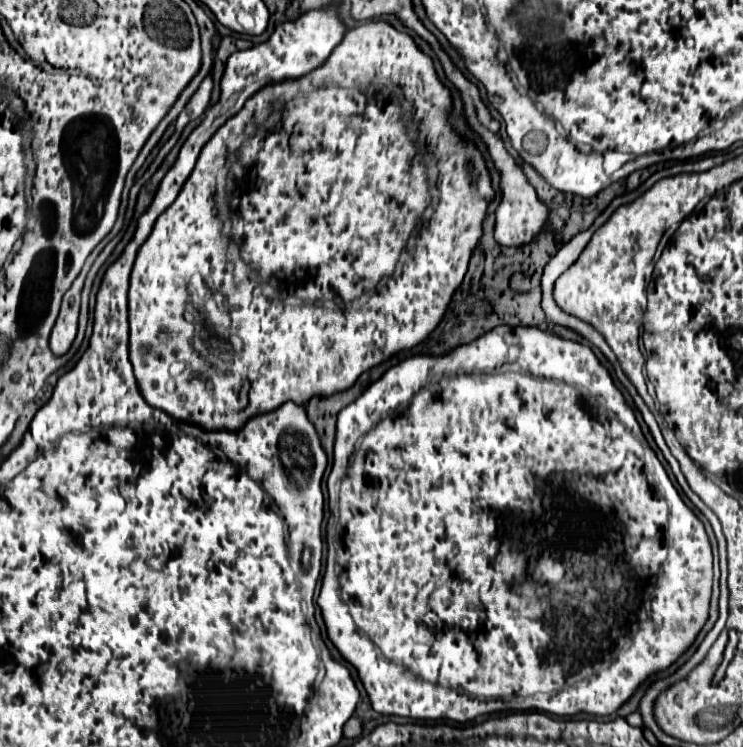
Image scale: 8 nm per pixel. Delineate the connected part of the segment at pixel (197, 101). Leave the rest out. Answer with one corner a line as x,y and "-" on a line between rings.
205,76
203,82
199,84
199,88
195,90
195,94
189,98
187,106
183,108
183,112
177,116
177,122
175,122
175,134
177,134
177,136
181,136
181,132
183,132
183,128
187,126
187,122
201,118
203,110
209,106
211,88
213,88
211,76

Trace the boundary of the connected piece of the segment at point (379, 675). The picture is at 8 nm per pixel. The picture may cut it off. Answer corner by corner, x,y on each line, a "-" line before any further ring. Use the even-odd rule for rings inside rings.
499,326
483,334
475,342
451,350
445,356
411,356
387,370
353,404
339,412
333,450
335,458
327,480
331,512
327,522
327,538
341,534
345,552
337,558
341,566
339,582
335,582
335,558
327,558
317,606
321,608
329,640
339,650
343,660
357,668
359,680
363,682
371,706
379,714
415,720
445,718
461,724
475,720
475,716
503,710
539,710
557,716
607,716
617,712
649,676
663,672
673,662
677,662
677,658
687,652
687,648
693,644
695,636
709,618
713,560
711,544
705,534
703,522
683,502
663,465
646,441
633,410
613,384
607,368
601,366
593,350
585,344
563,340
535,326
-
503,368
511,368
521,374
507,372
-
446,374
447,378
438,380
-
661,548
667,550
667,556
663,560

